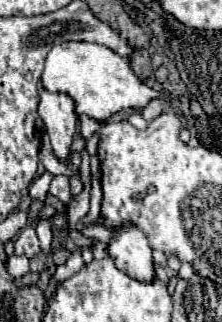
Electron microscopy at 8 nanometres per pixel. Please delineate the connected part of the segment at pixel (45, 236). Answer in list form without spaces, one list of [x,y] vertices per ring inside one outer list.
[[[39,219],[37,223],[37,237],[41,241],[41,249],[43,251],[51,251],[51,223],[49,219]]]

